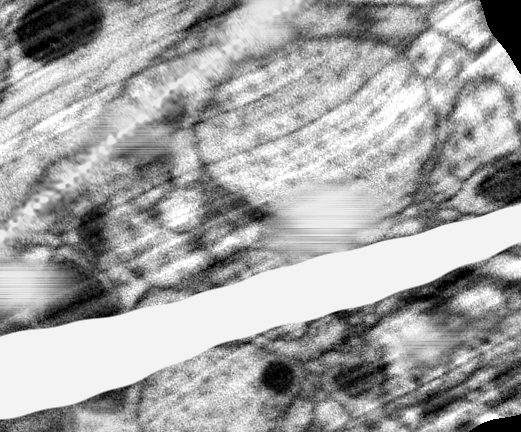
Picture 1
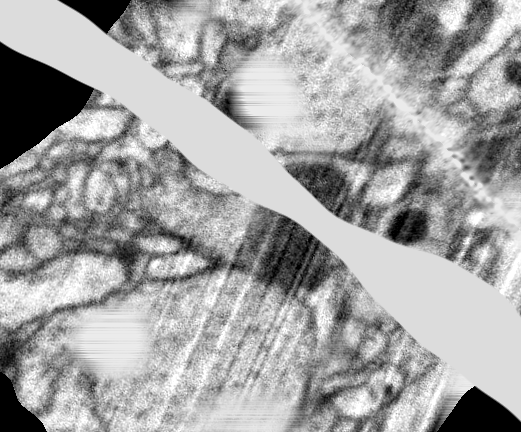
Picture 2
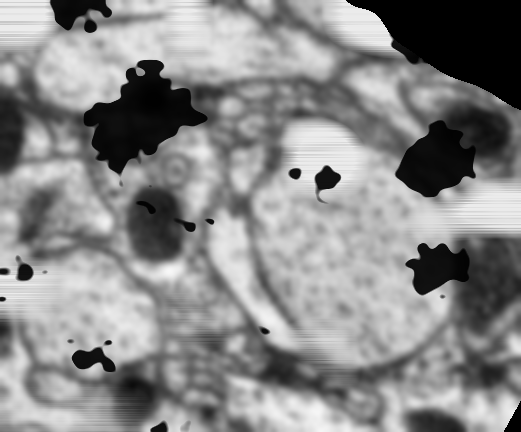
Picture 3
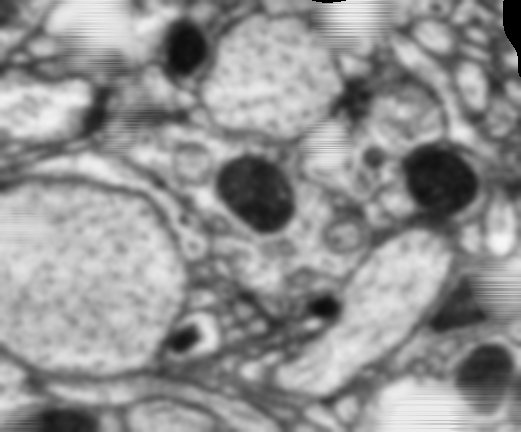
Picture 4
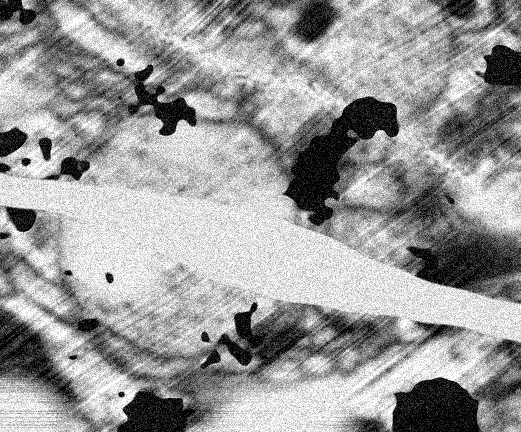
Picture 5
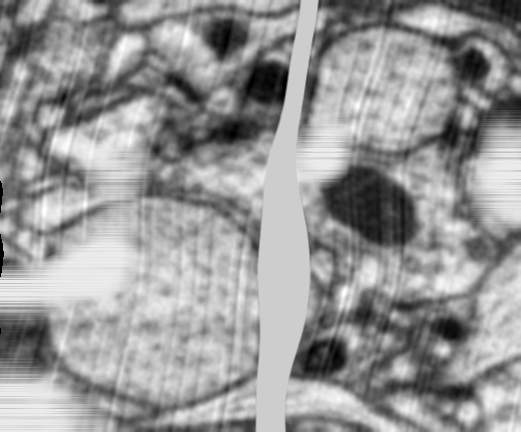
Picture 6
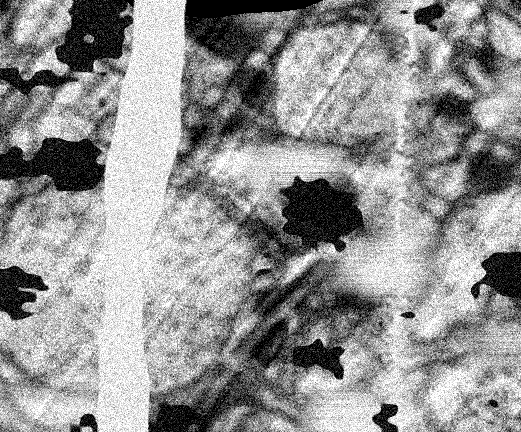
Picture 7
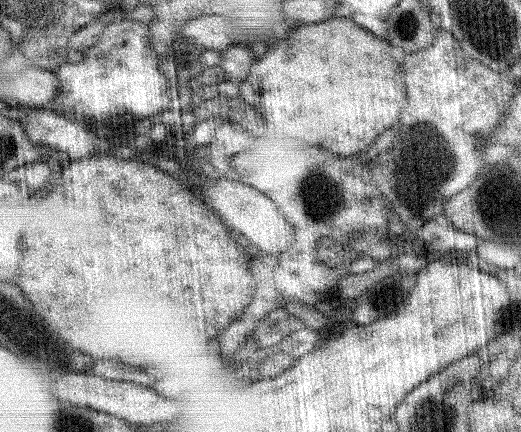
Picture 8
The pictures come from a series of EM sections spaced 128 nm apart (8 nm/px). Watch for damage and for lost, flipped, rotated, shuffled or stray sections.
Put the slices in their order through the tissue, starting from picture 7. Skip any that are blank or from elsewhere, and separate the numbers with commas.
7, 6, 4, 3, 8, 1, 5, 2

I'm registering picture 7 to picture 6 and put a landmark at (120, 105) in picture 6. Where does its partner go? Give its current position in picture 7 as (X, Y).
(76, 88)

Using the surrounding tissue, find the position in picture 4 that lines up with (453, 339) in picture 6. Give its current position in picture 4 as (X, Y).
(327, 322)

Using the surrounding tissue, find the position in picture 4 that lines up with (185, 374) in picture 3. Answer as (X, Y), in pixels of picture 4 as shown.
(159, 82)

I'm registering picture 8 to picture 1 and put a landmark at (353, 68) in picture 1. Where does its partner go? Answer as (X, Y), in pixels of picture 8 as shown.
(79, 313)

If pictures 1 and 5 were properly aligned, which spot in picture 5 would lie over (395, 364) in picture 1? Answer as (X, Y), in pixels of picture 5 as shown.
(189, 14)

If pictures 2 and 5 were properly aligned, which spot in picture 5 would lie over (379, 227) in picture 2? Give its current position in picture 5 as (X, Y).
(365, 209)

